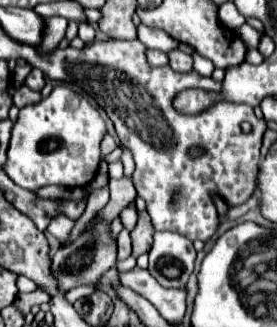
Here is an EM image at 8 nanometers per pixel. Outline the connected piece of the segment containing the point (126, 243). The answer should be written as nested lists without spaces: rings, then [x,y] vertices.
[[[122,229],[118,235],[118,259],[126,259],[132,255],[132,241],[130,241],[130,231]]]

